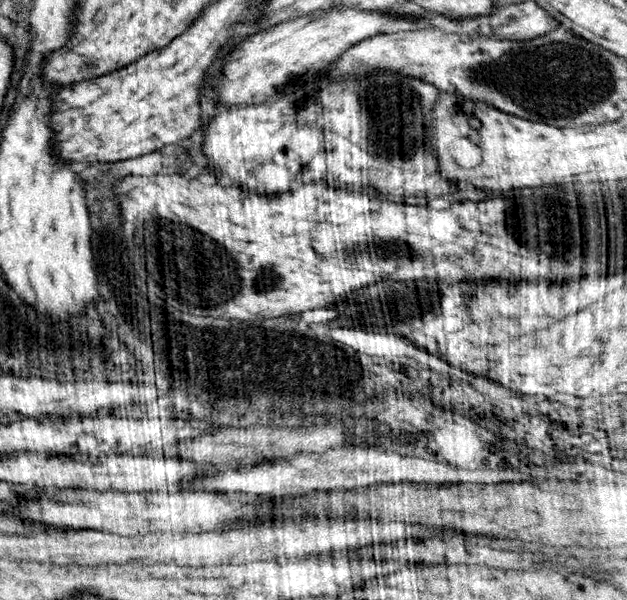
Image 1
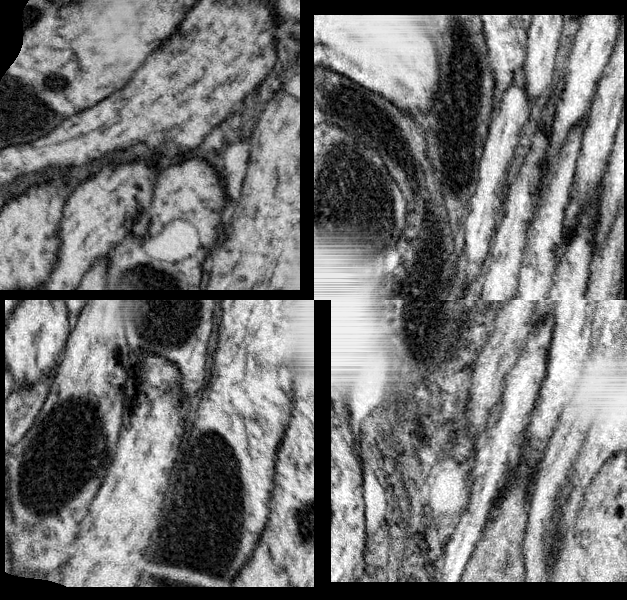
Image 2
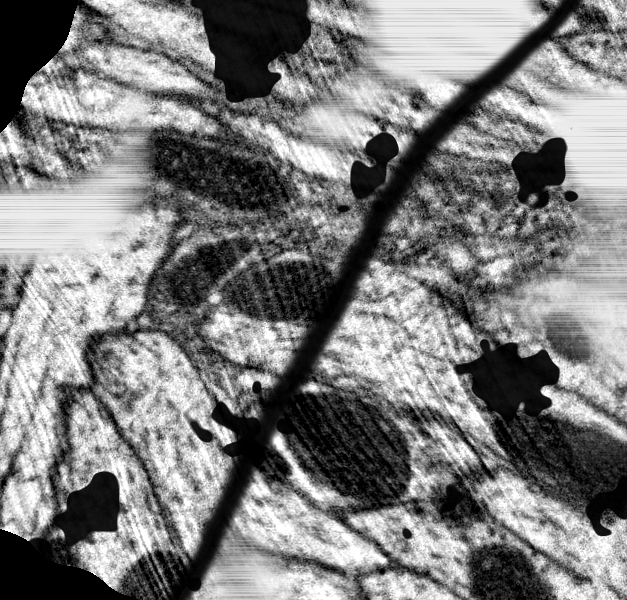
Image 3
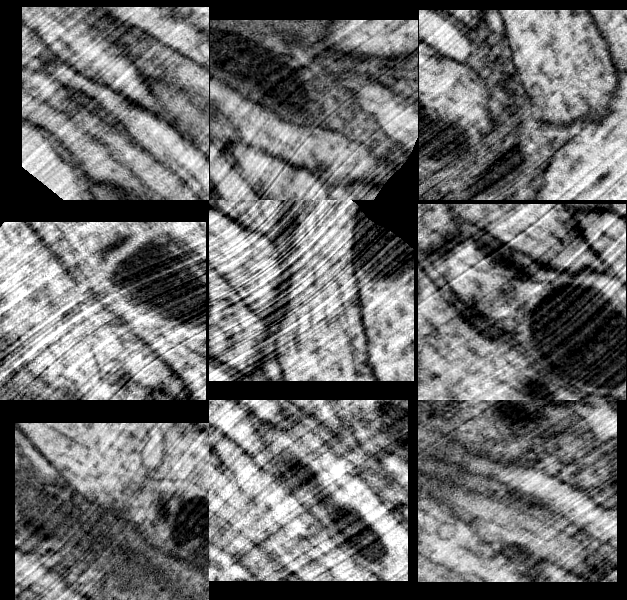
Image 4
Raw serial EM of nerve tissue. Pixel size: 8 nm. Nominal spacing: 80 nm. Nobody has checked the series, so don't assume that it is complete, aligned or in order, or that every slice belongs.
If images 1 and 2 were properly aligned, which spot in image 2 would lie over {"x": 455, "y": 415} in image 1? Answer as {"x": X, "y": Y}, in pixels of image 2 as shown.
{"x": 420, "y": 482}

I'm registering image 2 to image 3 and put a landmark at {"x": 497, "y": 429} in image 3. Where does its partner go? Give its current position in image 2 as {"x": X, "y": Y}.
{"x": 208, "y": 436}

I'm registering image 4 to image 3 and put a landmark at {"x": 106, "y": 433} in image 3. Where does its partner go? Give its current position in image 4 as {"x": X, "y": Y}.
{"x": 618, "y": 45}

